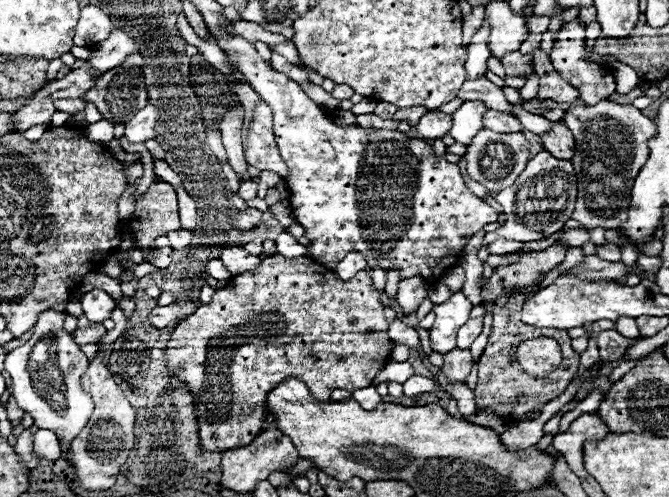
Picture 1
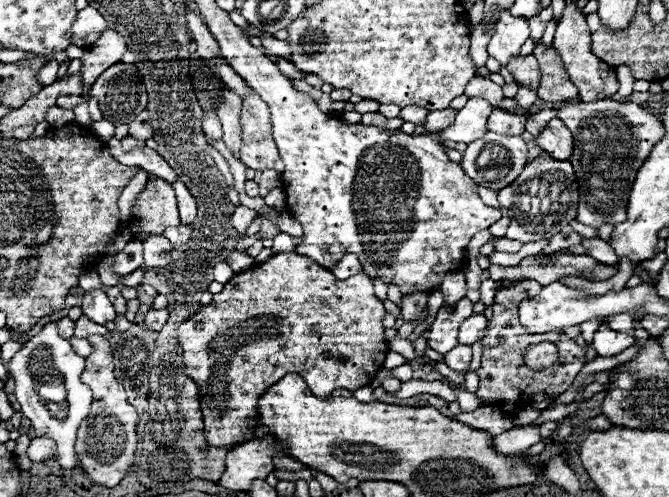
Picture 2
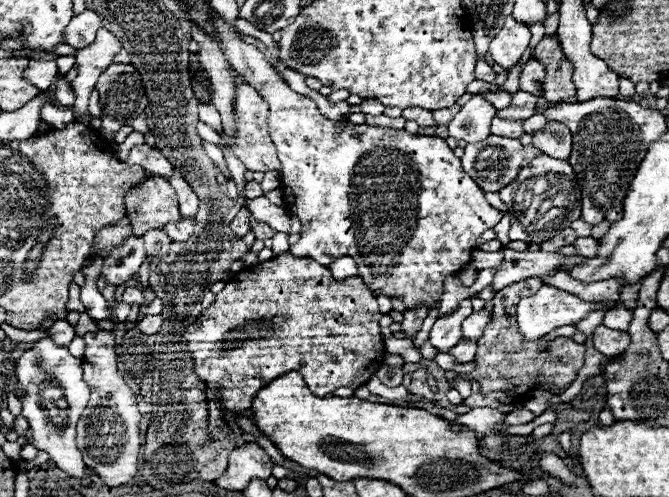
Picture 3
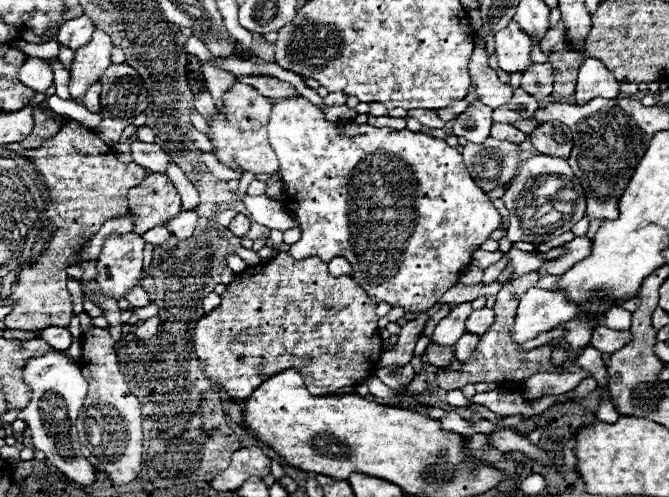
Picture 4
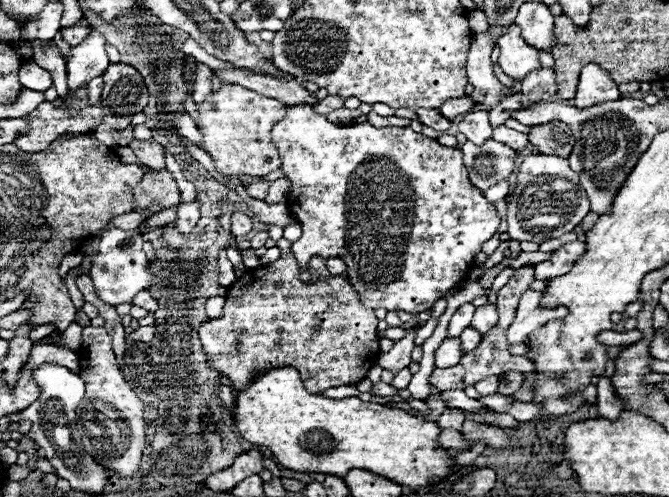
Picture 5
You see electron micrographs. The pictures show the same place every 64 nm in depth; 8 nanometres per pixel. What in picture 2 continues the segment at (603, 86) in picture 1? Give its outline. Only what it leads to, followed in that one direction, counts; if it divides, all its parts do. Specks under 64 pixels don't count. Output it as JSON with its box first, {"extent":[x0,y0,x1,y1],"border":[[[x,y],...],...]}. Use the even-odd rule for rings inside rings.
{"extent":[552,2,618,102],"border":[[[566,2],[566,10],[564,10],[562,20],[558,22],[558,28],[556,28],[556,36],[554,36],[554,44],[552,46],[558,52],[558,56],[562,60],[562,66],[566,68],[568,78],[580,90],[578,98],[582,102],[604,100],[604,98],[610,98],[612,94],[618,92],[616,72],[606,62],[598,60],[590,52],[590,32],[588,32],[588,26],[586,26],[586,18],[584,18],[582,10],[574,2]]]}

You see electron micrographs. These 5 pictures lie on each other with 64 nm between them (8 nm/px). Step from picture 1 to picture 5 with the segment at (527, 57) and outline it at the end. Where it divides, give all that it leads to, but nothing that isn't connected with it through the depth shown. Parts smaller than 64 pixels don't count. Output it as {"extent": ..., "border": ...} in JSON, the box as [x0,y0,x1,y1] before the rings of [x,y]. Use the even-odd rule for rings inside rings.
{"extent":[522,68,556,104],"border":[[[540,68],[530,72],[522,80],[522,100],[524,104],[536,104],[556,94],[556,80],[552,68]]]}

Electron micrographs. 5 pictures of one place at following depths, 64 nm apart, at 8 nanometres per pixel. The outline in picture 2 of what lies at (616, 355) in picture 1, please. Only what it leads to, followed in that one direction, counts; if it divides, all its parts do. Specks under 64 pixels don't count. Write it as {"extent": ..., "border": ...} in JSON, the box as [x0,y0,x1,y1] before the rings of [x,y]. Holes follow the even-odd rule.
{"extent":[594,326,634,356],"border":[[[606,326],[598,328],[594,334],[594,348],[598,352],[598,356],[616,356],[622,350],[630,348],[634,344],[634,338],[628,334],[620,334],[616,330],[610,330]]]}

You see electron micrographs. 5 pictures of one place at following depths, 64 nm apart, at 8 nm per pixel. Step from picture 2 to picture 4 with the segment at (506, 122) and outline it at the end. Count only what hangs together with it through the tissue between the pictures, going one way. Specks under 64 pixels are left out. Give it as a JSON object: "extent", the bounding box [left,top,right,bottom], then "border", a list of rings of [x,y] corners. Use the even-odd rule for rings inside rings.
{"extent":[492,122,526,144],"border":[[[494,122],[492,124],[492,136],[498,140],[512,140],[518,144],[526,138],[524,132],[520,132],[518,128],[514,128],[512,124],[506,124],[506,122]]]}

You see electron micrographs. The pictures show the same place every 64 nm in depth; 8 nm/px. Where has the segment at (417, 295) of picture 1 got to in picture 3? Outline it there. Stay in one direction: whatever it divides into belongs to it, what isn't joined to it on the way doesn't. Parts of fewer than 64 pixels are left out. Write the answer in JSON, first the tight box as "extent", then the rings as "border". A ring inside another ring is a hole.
{"extent":[402,306,428,336],"border":[[[426,306],[404,310],[404,320],[402,320],[404,334],[406,336],[414,336],[420,330],[420,326],[422,326],[422,322],[424,322],[426,316],[428,316],[428,308]]]}

